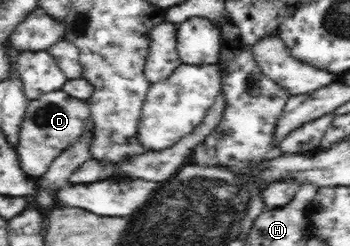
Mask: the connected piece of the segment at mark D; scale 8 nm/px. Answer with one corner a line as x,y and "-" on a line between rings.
62,89
42,93
36,99
29,100
19,132
19,145
16,147
19,167
28,176
39,179
62,151
83,137
86,128
94,128
90,119
90,106
86,100
76,99

